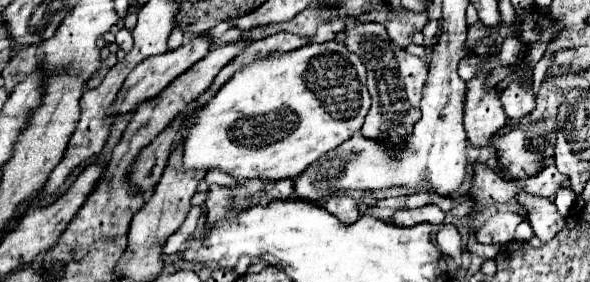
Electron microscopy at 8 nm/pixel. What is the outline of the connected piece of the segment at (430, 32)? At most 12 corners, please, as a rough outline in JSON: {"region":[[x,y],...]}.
{"region":[[438,22],[425,25],[422,30],[423,46],[428,53],[429,48],[436,43]]}

